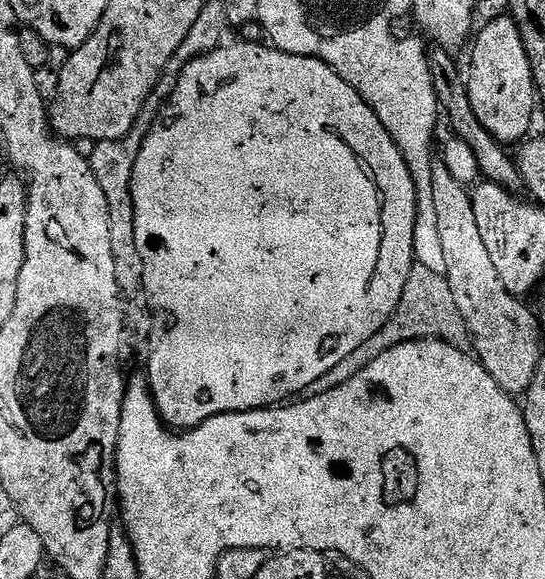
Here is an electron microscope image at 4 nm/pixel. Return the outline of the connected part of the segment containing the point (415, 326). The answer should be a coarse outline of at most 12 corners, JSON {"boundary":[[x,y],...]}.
{"boundary":[[416,264],[388,323],[314,380],[322,396],[419,338],[472,350],[443,274]]}

